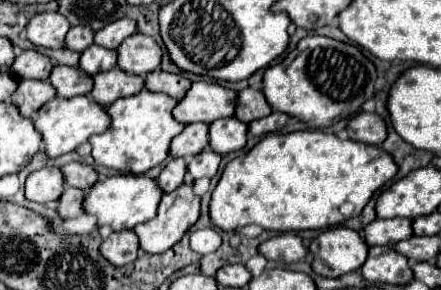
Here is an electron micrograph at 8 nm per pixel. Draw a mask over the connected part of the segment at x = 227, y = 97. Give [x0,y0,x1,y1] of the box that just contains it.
[173,81,237,125]

